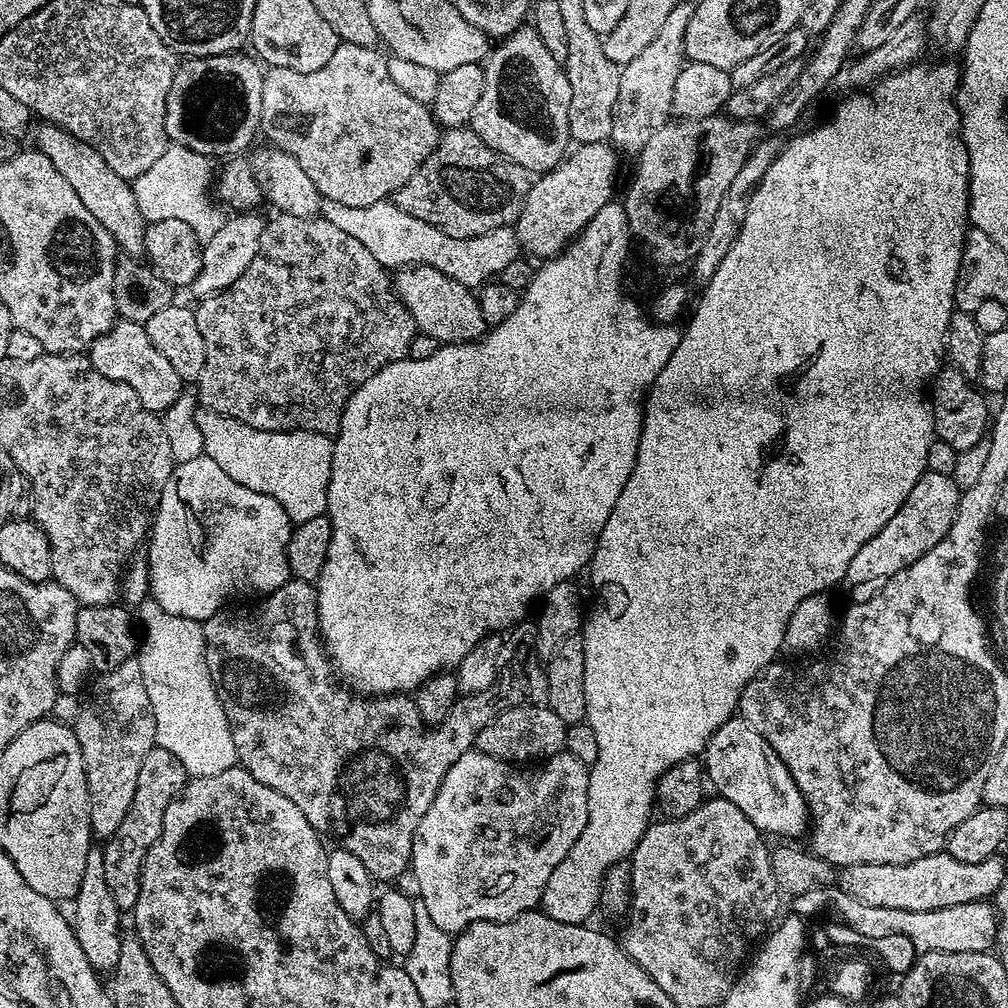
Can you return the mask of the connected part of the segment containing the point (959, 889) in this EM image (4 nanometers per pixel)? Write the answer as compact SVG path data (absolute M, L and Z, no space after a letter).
M947 850L918 858L909 864L875 864L858 862L838 872L838 887L850 898L866 902L866 906L882 906L886 910L937 912L995 897L1006 874L1003 855L986 858L986 862L958 862Z

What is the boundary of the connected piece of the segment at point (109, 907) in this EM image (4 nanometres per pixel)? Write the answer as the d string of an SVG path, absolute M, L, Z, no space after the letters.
M93 846L86 854L86 870L82 870L82 882L78 886L72 906L70 923L76 932L78 946L82 946L82 954L86 954L86 962L90 962L90 966L96 969L97 973L111 973L122 950L122 913L110 894L110 886L106 886L103 847Z

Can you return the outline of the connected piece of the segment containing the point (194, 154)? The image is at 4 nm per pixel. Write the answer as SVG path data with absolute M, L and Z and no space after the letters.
M171 143L162 156L132 182L138 208L144 220L152 223L169 218L181 219L191 226L202 244L211 240L226 218L221 214L222 210L214 202L213 205L208 198L212 180L210 164L209 157L181 144Z

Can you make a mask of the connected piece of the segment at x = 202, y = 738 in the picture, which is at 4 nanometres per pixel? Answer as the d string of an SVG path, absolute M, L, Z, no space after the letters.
M149 598L138 605L138 624L142 629L138 659L142 666L142 682L146 682L146 694L150 694L150 706L154 710L156 747L170 750L170 754L174 754L178 762L182 762L182 766L192 778L222 774L222 770L237 767L236 747L230 734L230 722L226 718L226 710L222 710L222 702L218 698L206 664L203 623L190 618L178 618L178 614L162 610L156 600Z

